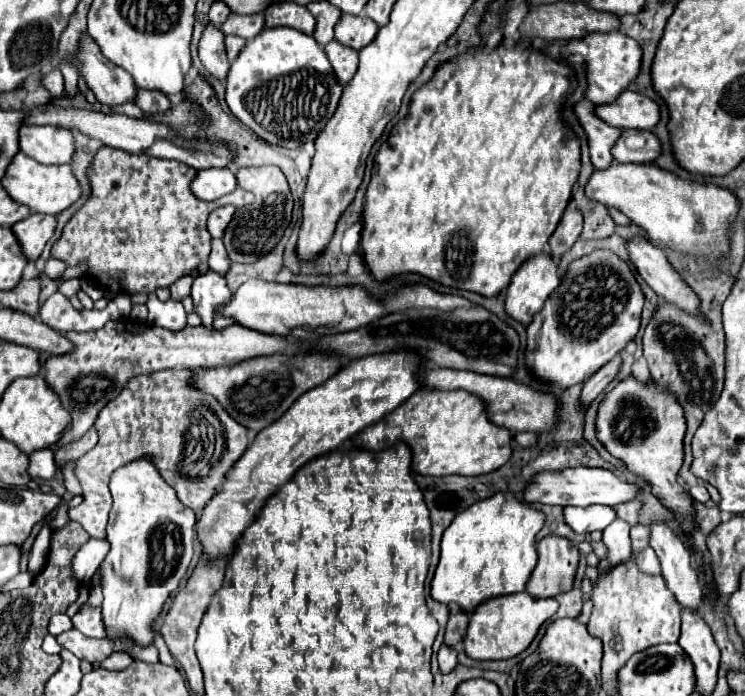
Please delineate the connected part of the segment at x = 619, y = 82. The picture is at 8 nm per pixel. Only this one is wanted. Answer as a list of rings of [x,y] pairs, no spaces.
[[[611,31],[611,33],[591,33],[589,37],[583,39],[571,39],[567,45],[561,49],[561,57],[567,59],[569,55],[579,53],[585,59],[585,77],[587,77],[587,89],[585,89],[585,99],[593,101],[595,105],[615,101],[615,97],[627,89],[627,85],[637,77],[639,67],[641,67],[641,49],[637,41],[631,37]]]

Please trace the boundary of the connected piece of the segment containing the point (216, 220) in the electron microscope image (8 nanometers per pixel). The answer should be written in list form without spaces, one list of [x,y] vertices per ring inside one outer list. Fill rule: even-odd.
[[[225,205],[225,207],[215,209],[215,211],[209,215],[207,227],[209,227],[211,237],[215,237],[215,239],[221,239],[221,237],[223,237],[223,231],[225,231],[225,227],[229,225],[233,213],[235,213],[235,207],[233,207],[233,205]]]

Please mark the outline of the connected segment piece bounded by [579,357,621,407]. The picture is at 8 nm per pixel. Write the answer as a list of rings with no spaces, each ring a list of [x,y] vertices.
[[[619,357],[611,359],[607,365],[603,365],[595,375],[591,375],[591,377],[583,383],[583,391],[581,391],[581,397],[579,397],[581,407],[589,407],[589,403],[615,379],[615,373],[617,373],[617,369],[619,369],[619,363],[621,363]]]

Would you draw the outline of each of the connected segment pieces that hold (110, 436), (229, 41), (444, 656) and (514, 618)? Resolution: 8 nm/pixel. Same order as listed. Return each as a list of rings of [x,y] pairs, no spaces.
[[[167,369],[147,377],[133,377],[123,393],[99,411],[95,421],[99,441],[75,467],[83,487],[83,503],[69,509],[69,517],[81,523],[91,537],[106,537],[111,509],[109,477],[117,467],[149,457],[167,485],[175,489],[179,501],[199,511],[225,481],[229,467],[249,447],[247,429],[231,419],[215,397],[191,389],[189,377],[191,371],[187,369]]]
[[[225,37],[227,57],[229,57],[229,61],[231,61],[231,63],[237,59],[239,51],[243,49],[243,45],[245,45],[245,39],[243,39],[243,37]]]
[[[443,645],[439,649],[437,661],[439,661],[441,673],[451,673],[451,669],[455,669],[455,665],[457,665],[457,651],[451,649],[451,647],[447,647],[447,645]]]
[[[525,591],[489,599],[469,615],[469,629],[463,639],[465,653],[471,659],[511,659],[531,645],[539,627],[555,615],[557,607],[555,599],[537,599]]]

